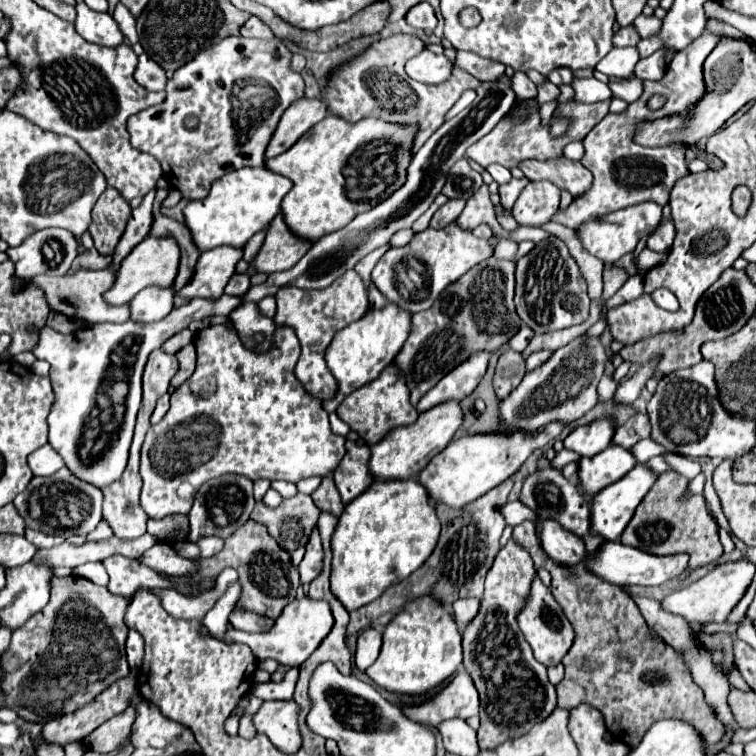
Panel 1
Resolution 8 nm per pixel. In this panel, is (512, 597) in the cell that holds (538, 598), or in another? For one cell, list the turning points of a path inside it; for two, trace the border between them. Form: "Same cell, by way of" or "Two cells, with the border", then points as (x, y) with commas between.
Two cells, with the border (537, 573), (531, 581), (529, 596), (526, 598), (521, 610), (518, 610), (516, 616), (522, 636), (525, 636), (527, 643), (529, 643), (534, 653)

